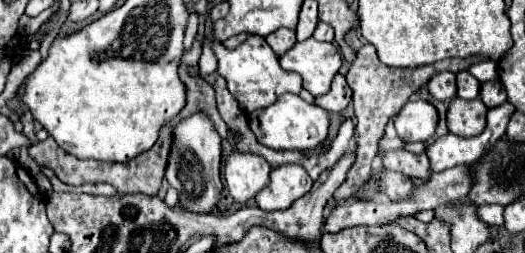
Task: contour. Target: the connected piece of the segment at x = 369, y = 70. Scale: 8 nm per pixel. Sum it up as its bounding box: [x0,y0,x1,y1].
[335,45,481,201]

